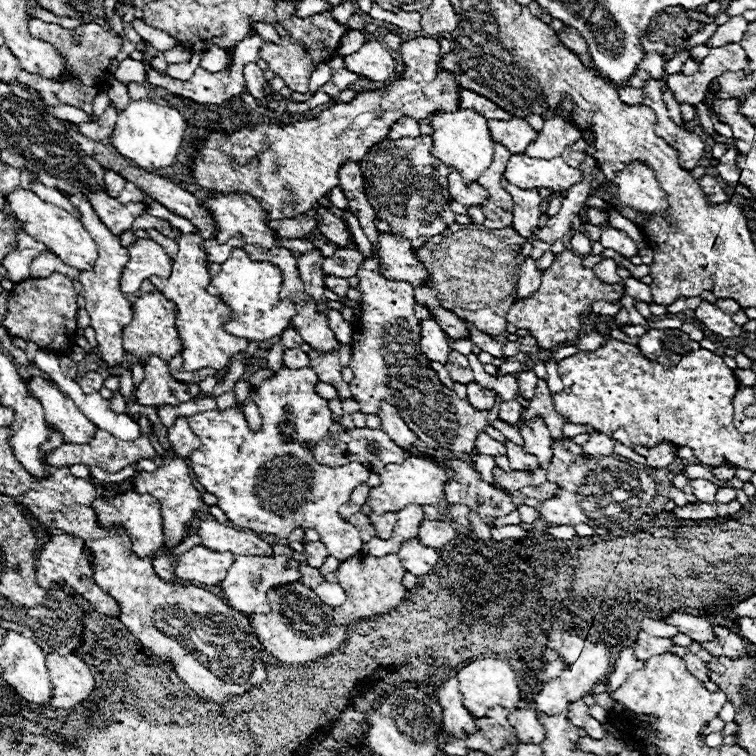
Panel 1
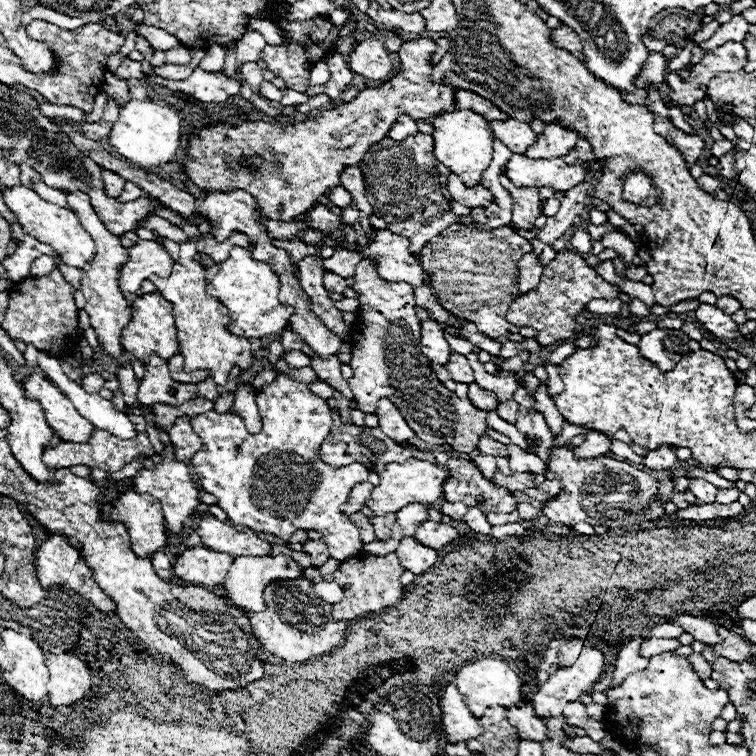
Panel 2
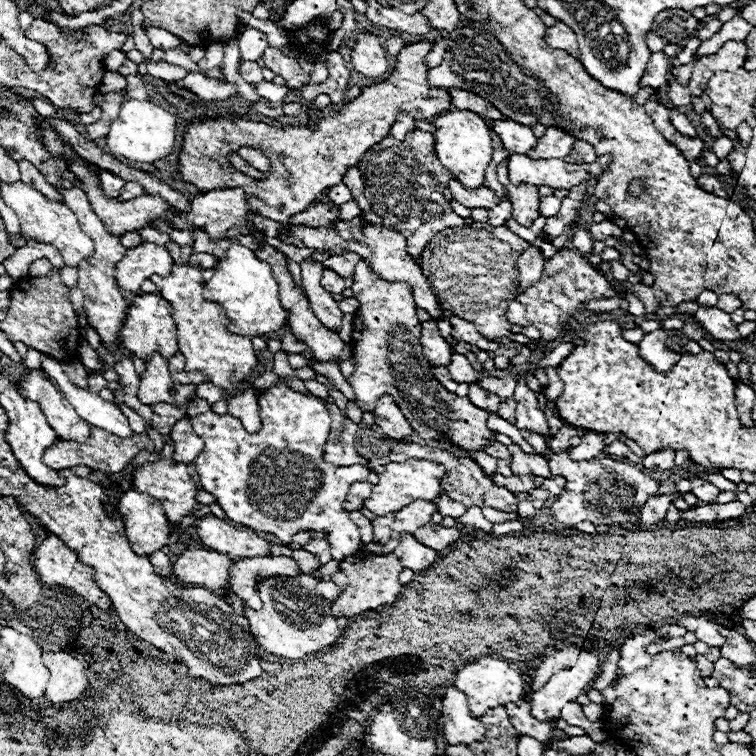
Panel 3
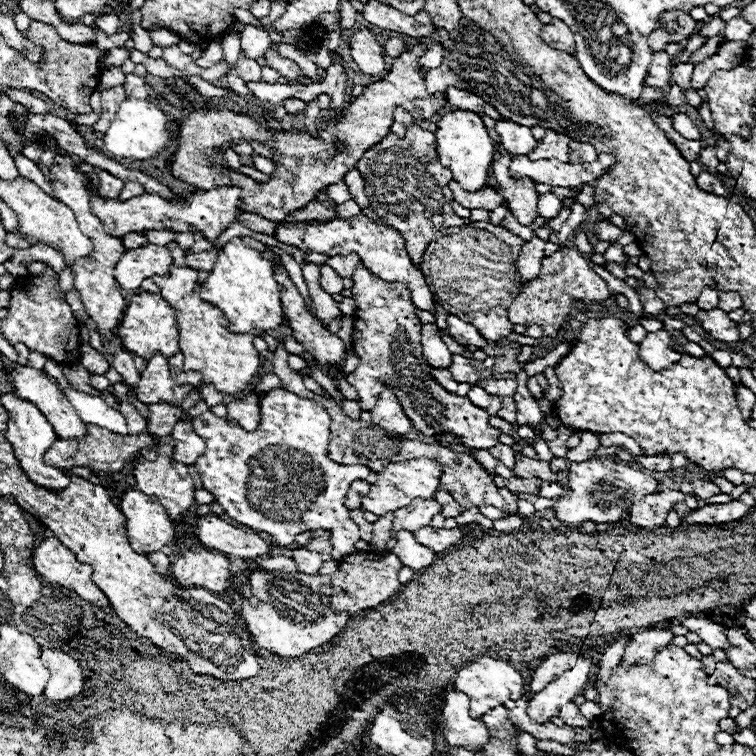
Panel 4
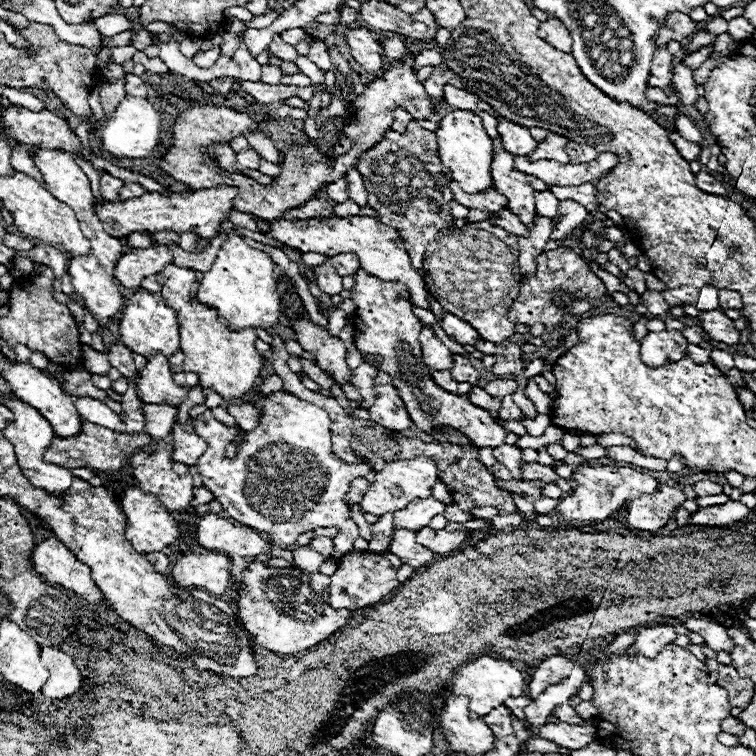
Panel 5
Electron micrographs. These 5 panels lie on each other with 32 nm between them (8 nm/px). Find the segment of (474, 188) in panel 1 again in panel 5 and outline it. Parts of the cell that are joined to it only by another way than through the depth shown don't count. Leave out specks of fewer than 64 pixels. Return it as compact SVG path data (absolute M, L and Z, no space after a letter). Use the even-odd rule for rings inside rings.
M452 182L450 188L452 188L452 194L454 194L454 200L460 202L462 206L466 206L466 208L476 208L476 210L494 214L494 212L508 206L508 198L504 194L496 192L496 190L480 192L480 194L466 194L456 182Z

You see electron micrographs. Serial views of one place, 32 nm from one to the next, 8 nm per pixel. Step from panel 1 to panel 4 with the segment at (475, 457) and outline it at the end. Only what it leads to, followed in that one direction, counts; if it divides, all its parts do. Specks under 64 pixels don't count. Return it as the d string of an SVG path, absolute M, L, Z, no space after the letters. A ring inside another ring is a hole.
M476 450L476 460L480 460L480 464L484 464L488 468L488 472L494 472L498 460L488 452L488 450Z

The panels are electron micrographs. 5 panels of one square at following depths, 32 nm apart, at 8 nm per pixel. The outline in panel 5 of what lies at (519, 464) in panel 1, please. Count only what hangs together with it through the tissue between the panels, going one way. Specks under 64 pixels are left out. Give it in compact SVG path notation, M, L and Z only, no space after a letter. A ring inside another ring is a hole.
M522 462L522 472L528 480L540 480L540 482L546 482L546 484L556 484L562 492L570 494L572 492L572 486L568 480L562 480L552 468L548 466L542 466L542 464L528 464L528 462Z

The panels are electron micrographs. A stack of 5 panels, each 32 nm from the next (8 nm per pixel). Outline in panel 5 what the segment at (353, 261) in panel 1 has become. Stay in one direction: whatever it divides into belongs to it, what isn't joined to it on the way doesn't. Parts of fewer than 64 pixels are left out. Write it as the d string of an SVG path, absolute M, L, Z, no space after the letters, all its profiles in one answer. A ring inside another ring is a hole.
M352 254L332 256L332 264L334 264L334 268L336 268L336 272L340 276L352 276L356 272L356 268L358 268L358 260Z

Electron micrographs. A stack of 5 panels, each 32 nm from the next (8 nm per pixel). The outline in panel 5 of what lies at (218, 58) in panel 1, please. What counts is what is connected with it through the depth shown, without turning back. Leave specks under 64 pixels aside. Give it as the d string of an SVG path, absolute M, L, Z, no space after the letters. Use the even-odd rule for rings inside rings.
M214 46L212 50L198 52L192 60L194 60L194 64L196 64L196 66L200 66L200 68L210 68L210 66L218 60L218 54L220 54L220 48L218 48L218 46Z

